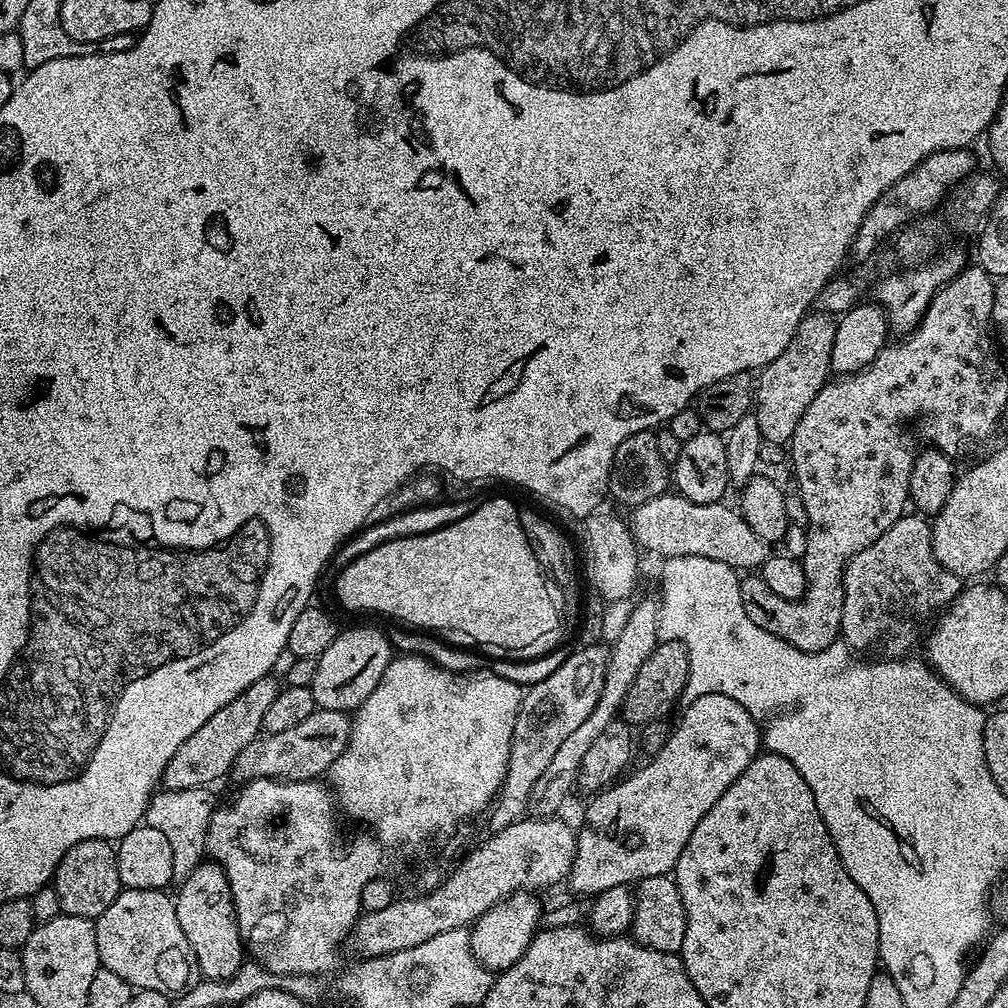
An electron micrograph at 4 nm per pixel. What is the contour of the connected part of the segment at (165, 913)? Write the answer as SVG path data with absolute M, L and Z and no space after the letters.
M124 888L94 923L100 967L114 970L133 989L158 990L177 998L201 981L198 958L182 934L175 899L167 891Z

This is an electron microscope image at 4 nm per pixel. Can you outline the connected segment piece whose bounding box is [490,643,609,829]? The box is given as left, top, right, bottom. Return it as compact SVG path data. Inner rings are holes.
M603 643L577 647L558 670L531 685L523 693L520 713L514 722L514 738L510 746L506 778L500 787L500 795L490 808L493 829L505 828L528 812L528 799L534 790L534 784L538 778L542 778L546 766L550 766L558 746L562 746L562 742L566 742L566 738L570 738L570 734L574 734L574 730L578 730L578 726L590 718L602 694L608 654L609 649Z

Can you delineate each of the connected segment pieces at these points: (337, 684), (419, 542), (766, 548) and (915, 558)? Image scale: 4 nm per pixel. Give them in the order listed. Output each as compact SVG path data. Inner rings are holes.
M348 628L337 631L334 642L318 657L314 670L312 693L317 708L351 713L359 708L378 686L386 666L394 658L394 648L389 637L376 628Z
M496 496L493 500L485 499L472 514L466 514L460 521L448 524L444 528L417 536L396 537L393 540L382 542L369 553L354 558L345 568L339 569L338 576L340 577L336 580L336 596L340 599L341 606L348 612L377 612L378 615L389 616L390 619L394 620L392 622L399 622L409 629L427 630L432 634L457 632L458 635L465 636L470 642L468 644L472 646L485 644L499 648L536 648L536 652L540 652L540 648L548 648L548 644L552 644L552 640L556 640L558 612L552 601L553 593L548 592L548 588L550 589L549 581L546 579L544 569L540 567L534 550L530 550L530 542L522 530L518 504L512 500L507 500L504 496Z
M665 494L658 498L650 498L650 502L642 502L631 509L630 527L632 537L645 553L653 552L659 558L669 556L697 556L698 558L714 558L714 562L726 562L726 566L737 570L756 570L765 564L770 555L770 546L744 521L735 507L727 508L727 503L699 504L690 502L679 494Z
M905 514L901 516L898 522L896 522L886 534L882 534L882 537L876 539L874 543L866 548L866 550L860 551L859 554L852 556L848 561L843 578L843 616L842 622L840 623L841 637L854 648L868 648L886 638L888 646L886 648L887 652L885 653L892 658L905 657L908 653L911 653L908 651L915 646L919 638L921 641L924 632L924 629L922 630L922 628L925 626L926 622L928 620L929 622L933 621L955 600L960 591L962 591L961 577L954 575L952 571L948 571L945 567L942 567L933 552L931 523L921 515Z

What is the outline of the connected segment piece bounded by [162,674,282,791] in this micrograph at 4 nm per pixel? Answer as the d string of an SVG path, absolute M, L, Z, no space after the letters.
M269 674L258 678L258 682L250 682L250 686L246 686L246 690L238 694L238 698L226 702L226 706L218 710L218 714L202 722L202 726L198 726L198 730L194 730L194 734L190 734L190 738L186 738L182 746L178 746L174 758L166 762L162 777L165 789L178 791L194 790L195 787L207 788L214 785L215 780L231 773L238 754L242 754L242 750L246 750L246 746L250 746L250 742L261 735L266 710L274 703L274 698L278 698L282 684L274 677L275 675Z

